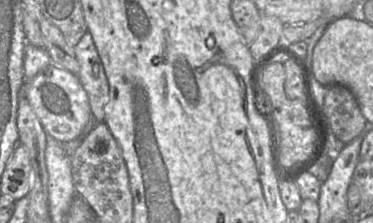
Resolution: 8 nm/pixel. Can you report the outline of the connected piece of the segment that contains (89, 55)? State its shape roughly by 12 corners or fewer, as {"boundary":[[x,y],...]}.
{"boundary":[[87,31],[74,46],[77,77],[91,118],[79,137],[62,143],[72,157],[86,135],[104,122],[109,85]]}

